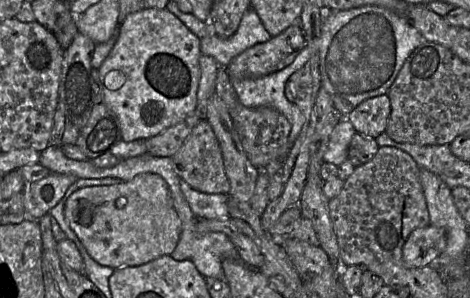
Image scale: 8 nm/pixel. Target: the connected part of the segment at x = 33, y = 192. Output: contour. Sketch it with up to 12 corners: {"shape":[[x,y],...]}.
{"shape":[[50,173],[25,184],[27,219],[48,214],[77,180]]}

